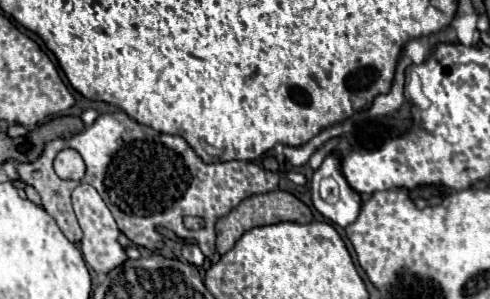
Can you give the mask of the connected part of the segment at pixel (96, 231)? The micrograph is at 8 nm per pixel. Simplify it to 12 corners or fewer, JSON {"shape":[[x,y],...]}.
{"shape":[[90,184],[72,192],[84,260],[96,274],[128,260],[114,216]]}

